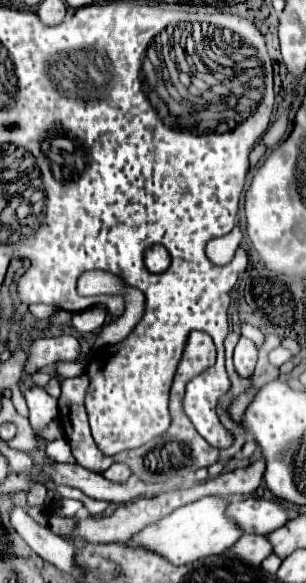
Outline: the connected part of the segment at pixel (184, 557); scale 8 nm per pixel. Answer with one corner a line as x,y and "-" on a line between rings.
205,496
193,504
177,508
175,512
171,512
171,516
165,516
159,522
143,528
139,534
135,534
135,538
131,538
131,544
147,546
149,550
163,554
163,558
167,558
177,566
205,558
205,556
223,554
243,536
241,526
229,520
229,516
225,516
227,506
229,506
227,498

